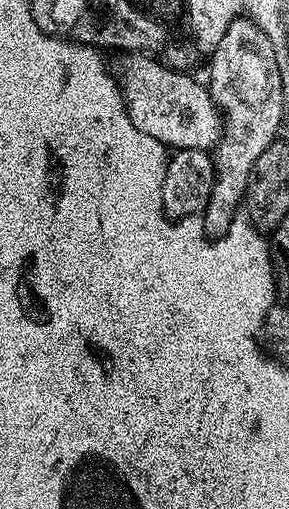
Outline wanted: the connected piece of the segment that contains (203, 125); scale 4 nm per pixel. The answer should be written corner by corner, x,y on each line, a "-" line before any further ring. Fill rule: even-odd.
124,54
119,59
120,92
124,95
130,122
134,122
142,134
158,138
169,150
215,149
224,135
224,117
201,81
199,84
187,71
173,70
148,54

